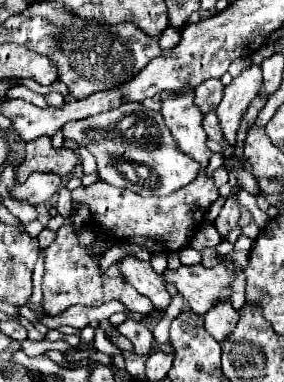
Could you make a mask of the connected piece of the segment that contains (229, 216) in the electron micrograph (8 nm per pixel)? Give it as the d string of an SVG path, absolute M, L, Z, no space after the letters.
M239 182L231 188L231 196L227 198L223 210L219 212L219 216L217 216L217 220L215 220L215 228L217 228L217 232L219 232L221 236L227 236L227 234L237 226L237 220L239 220L239 204L237 204L235 196L237 196L237 192L239 192L241 188L243 188L243 186L241 186Z

